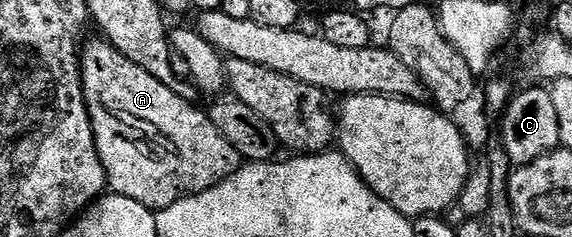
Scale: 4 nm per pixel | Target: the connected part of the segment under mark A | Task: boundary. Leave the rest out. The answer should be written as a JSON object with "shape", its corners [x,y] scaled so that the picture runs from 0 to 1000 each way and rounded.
{"shape":[[[182,160],[168,165],[170,169],[159,173],[157,186],[154,173],[138,219],[142,241],[142,371],[149,384],[149,443],[156,464],[159,532],[166,565],[170,646],[184,705],[184,755],[189,789],[196,797],[203,823],[213,827],[215,835],[229,835],[236,852],[257,869],[273,903],[292,886],[292,869],[306,869],[306,852],[313,852],[323,827],[339,827],[355,802],[369,802],[369,785],[390,768],[404,734],[414,726],[425,688],[421,658],[411,633],[411,616],[404,616],[404,599],[397,599],[397,582],[390,582],[390,565],[383,565],[383,549],[376,549],[364,468],[353,464],[353,473],[350,473],[348,460],[337,456],[344,451],[339,426],[323,422],[313,397],[301,388],[292,363],[285,363],[285,346],[278,346],[278,329],[257,312],[257,295],[236,278],[236,262],[229,262],[215,228],[208,228],[208,211],[201,211],[189,169]]]}

